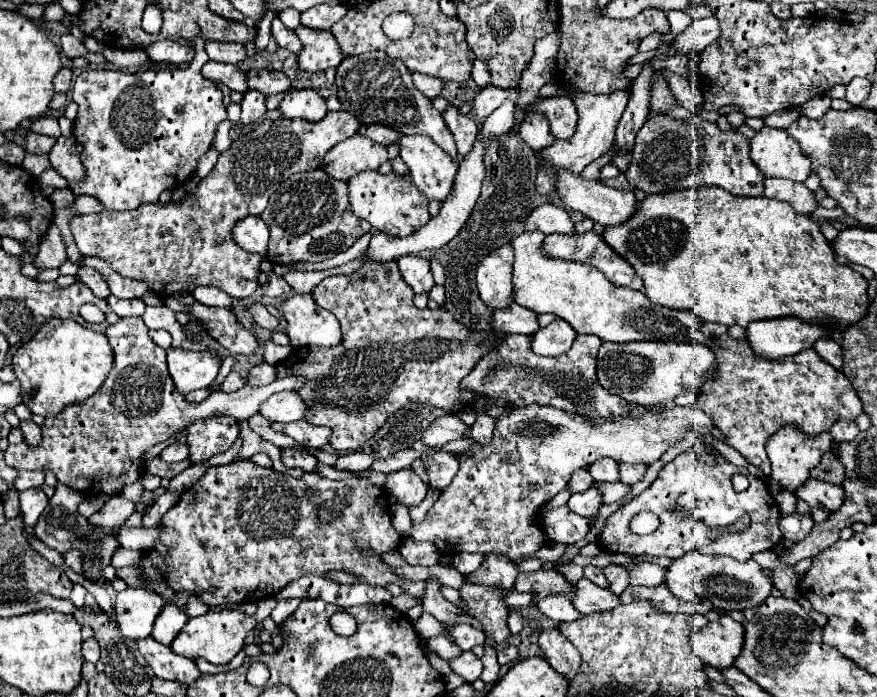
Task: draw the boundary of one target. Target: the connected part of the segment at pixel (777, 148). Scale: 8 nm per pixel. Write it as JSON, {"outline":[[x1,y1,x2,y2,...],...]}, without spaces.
{"outline":[[763,127,751,139,749,155,765,177,805,181,811,175,809,157,803,155,797,141,783,129]]}

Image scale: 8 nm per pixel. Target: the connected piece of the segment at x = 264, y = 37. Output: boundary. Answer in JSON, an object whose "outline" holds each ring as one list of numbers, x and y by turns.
{"outline":[[269,11,267,15,258,23,257,37,255,39,255,49,257,53,263,53,267,49,271,37,271,24,277,16,275,12]]}

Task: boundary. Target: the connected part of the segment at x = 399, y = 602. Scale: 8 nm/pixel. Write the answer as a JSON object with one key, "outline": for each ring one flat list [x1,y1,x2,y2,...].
{"outline":[[403,593,401,597,393,597,391,599,391,605,395,607,395,609,399,609,399,611,407,611,407,609,411,609,413,605,417,605,417,603,421,603,421,601,417,601,417,599,413,599,411,595,407,595,407,593]]}

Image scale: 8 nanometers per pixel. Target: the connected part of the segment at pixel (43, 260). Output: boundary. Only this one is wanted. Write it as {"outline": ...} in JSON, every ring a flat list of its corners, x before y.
{"outline":[[51,225,39,243,39,253,37,253,35,265,39,269,61,267,65,259,67,259,67,253,65,253,65,245,61,241,59,229,57,229,57,225]]}

